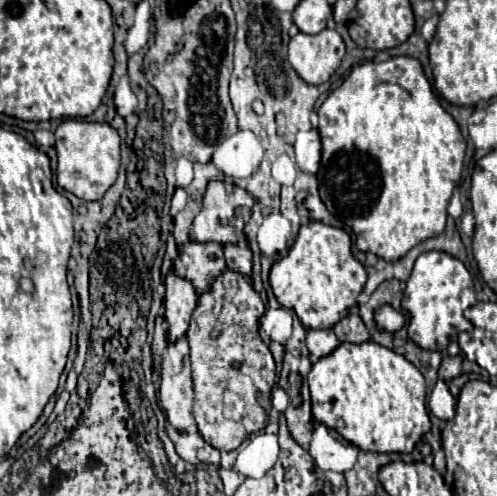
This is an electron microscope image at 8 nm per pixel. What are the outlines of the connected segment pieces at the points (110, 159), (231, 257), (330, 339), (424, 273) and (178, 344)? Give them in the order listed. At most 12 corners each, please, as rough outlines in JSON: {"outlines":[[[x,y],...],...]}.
{"outlines":[[[66,119],[58,185],[102,199],[120,167],[118,131]],[[226,243],[224,257],[230,269],[252,273],[248,245]],[[308,329],[310,359],[332,353],[340,341],[332,329]],[[426,251],[404,289],[408,337],[444,351],[474,329],[464,263]],[[186,337],[166,345],[160,403],[178,431],[194,427]]]}

